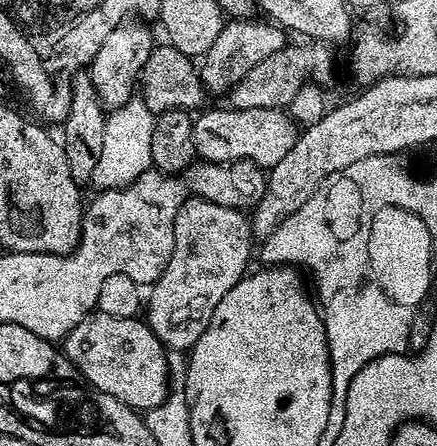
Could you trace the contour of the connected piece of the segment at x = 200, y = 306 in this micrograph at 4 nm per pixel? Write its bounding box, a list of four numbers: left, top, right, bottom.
[145,197,253,353]

